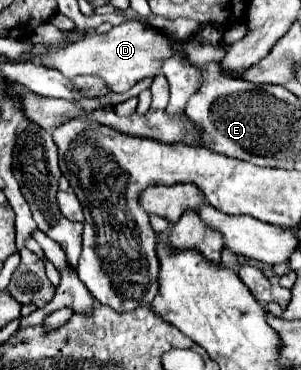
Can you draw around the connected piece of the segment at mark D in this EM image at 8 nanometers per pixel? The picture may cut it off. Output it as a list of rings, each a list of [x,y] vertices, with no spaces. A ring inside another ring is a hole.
[[[129,22],[115,26],[107,34],[87,34],[85,38],[71,42],[59,50],[53,50],[41,58],[41,64],[45,68],[55,68],[63,72],[65,78],[75,78],[75,76],[97,76],[101,78],[111,92],[125,92],[129,90],[135,82],[139,82],[145,76],[155,76],[161,72],[161,60],[171,56],[175,50],[181,50],[185,62],[201,66],[209,62],[219,62],[225,52],[225,44],[219,46],[207,46],[197,40],[189,40],[183,44],[175,44],[171,38],[165,34],[157,32],[151,26],[145,26],[141,22]]]

